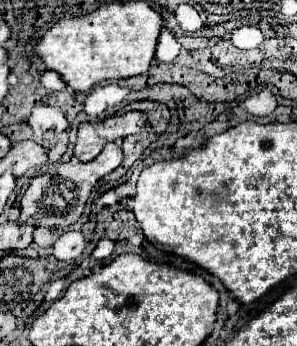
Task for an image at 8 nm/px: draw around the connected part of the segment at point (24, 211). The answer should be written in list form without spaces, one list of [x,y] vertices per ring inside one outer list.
[[[107,144],[103,148],[103,152],[91,162],[81,162],[73,156],[65,164],[51,164],[43,174],[31,178],[31,184],[19,202],[21,214],[19,214],[17,224],[25,224],[27,220],[31,220],[35,226],[45,226],[45,228],[67,228],[67,226],[75,224],[81,218],[87,198],[89,198],[91,190],[95,188],[95,184],[103,176],[111,174],[121,162],[123,162],[121,146]]]

